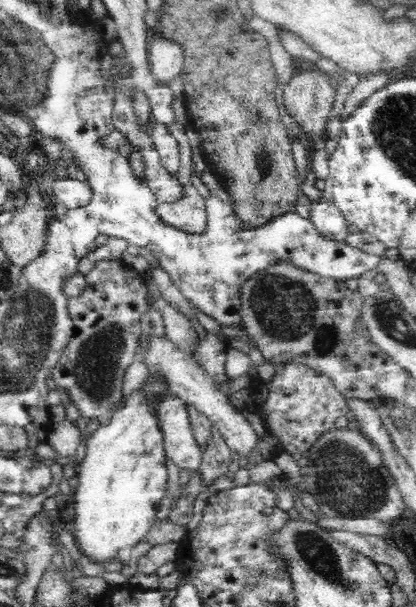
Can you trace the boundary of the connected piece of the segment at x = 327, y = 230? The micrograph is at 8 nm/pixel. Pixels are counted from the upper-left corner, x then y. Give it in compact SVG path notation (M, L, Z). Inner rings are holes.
M324 197L311 202L309 218L318 232L330 241L345 241L350 230L349 223L342 212Z

